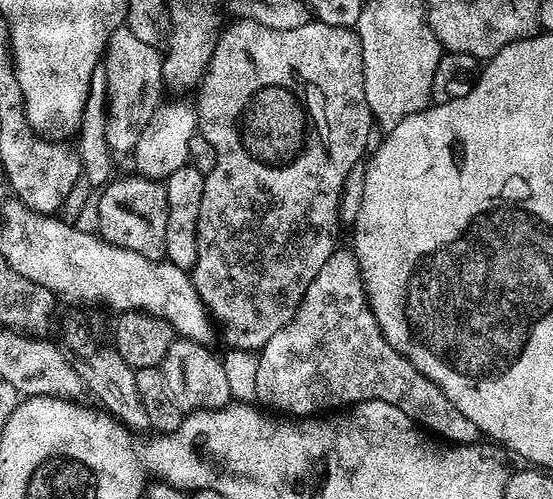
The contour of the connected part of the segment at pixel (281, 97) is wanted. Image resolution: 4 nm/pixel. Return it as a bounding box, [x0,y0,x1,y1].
[189,19,373,353]

